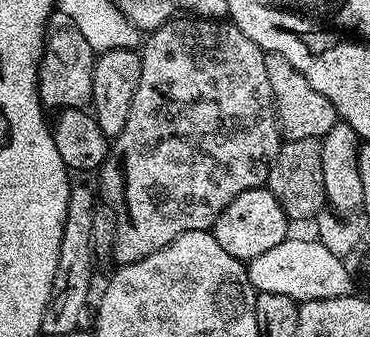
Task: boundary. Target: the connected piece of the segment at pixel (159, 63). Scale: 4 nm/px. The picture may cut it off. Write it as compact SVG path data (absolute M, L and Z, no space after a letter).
M174 17L168 19L163 26L157 27L153 31L148 32L147 38L144 40L143 46L140 48L141 56L141 72L139 73L139 85L135 89L135 97L131 97L131 113L127 113L127 125L123 125L123 133L119 133L116 139L109 144L109 155L105 158L105 162L99 168L99 176L101 175L101 191L99 187L99 195L105 198L108 214L113 220L113 238L111 246L113 246L114 264L134 263L143 257L147 257L151 253L155 253L155 249L163 249L163 245L167 245L171 241L175 241L175 237L179 237L188 231L208 231L212 228L214 221L219 217L219 213L223 213L223 209L227 205L231 205L231 201L235 201L235 197L239 197L239 193L243 193L252 187L260 187L269 178L269 166L273 160L279 146L279 124L277 121L277 113L273 105L273 94L271 93L271 85L267 81L267 71L265 65L266 52L261 50L259 45L255 45L255 41L251 41L251 37L247 37L247 33L243 33L232 21L222 21L221 19L203 19L200 17L185 17L189 19L180 19Z

